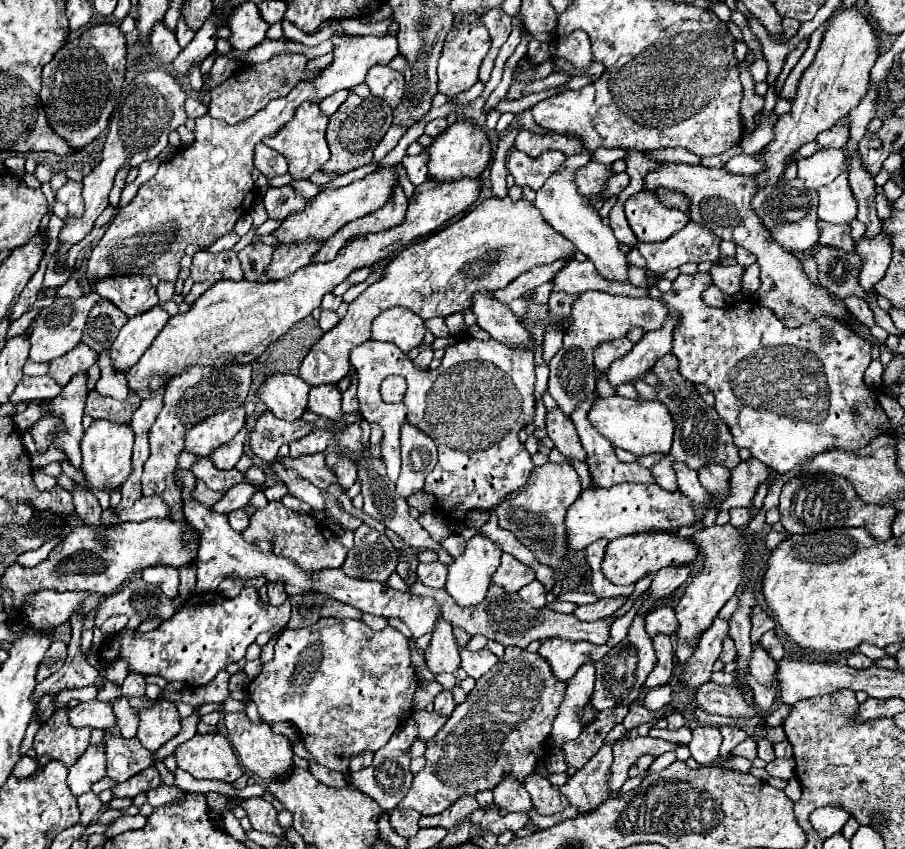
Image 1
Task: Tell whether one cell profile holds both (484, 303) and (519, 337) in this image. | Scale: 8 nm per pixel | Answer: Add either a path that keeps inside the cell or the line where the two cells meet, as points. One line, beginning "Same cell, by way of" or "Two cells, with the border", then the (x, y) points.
Same cell, by way of (494, 329)

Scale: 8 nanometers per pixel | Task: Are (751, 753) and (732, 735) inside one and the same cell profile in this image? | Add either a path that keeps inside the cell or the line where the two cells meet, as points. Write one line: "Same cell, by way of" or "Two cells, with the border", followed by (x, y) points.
Two cells, with the border (734, 756), (735, 749), (737, 749), (737, 747), (742, 742), (744, 742), (744, 740), (747, 740), (749, 737)

